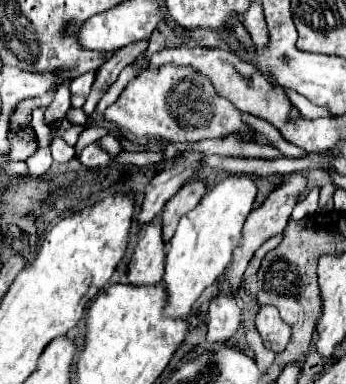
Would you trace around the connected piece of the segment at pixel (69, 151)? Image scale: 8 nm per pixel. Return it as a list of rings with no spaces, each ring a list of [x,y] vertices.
[[[54,137],[51,143],[50,149],[54,161],[67,163],[75,157],[75,149],[68,146],[61,137]]]

